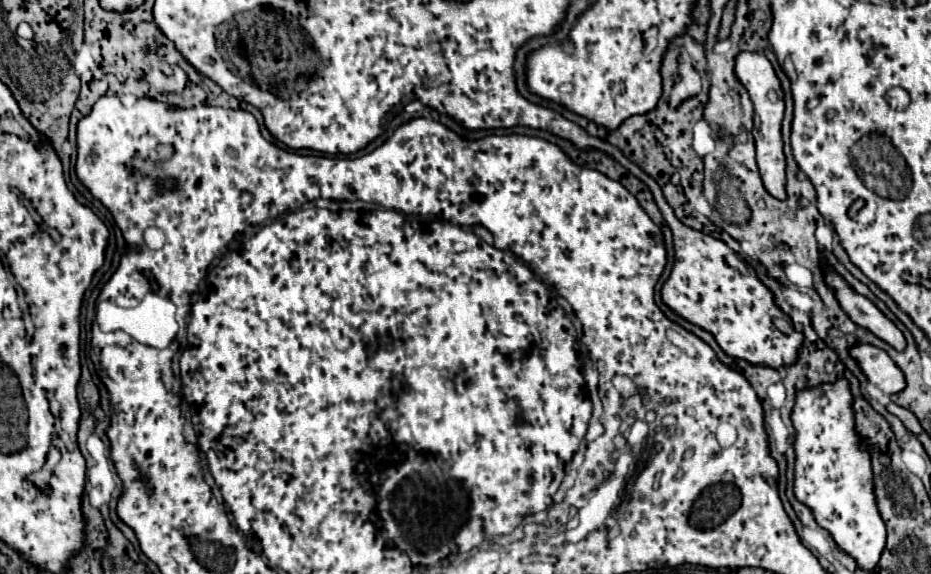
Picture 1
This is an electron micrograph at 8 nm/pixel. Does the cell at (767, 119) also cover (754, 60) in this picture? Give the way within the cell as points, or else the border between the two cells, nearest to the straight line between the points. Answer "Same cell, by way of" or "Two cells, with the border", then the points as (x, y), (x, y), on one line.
Same cell, by way of (758, 90)

